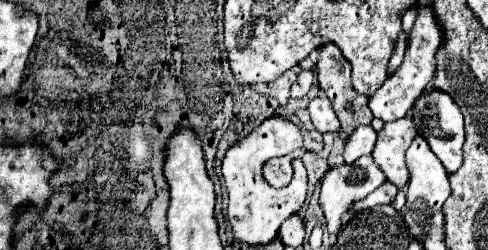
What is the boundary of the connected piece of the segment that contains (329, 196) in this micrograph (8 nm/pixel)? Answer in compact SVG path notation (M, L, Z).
M371 154L362 156L353 164L343 164L343 166L335 166L331 168L325 178L323 178L323 186L321 186L321 208L327 220L327 230L329 234L337 234L343 226L343 214L347 214L351 210L351 206L359 200L363 200L367 194L371 194L375 188L379 188L385 182L385 174L381 172L381 168L373 162Z

